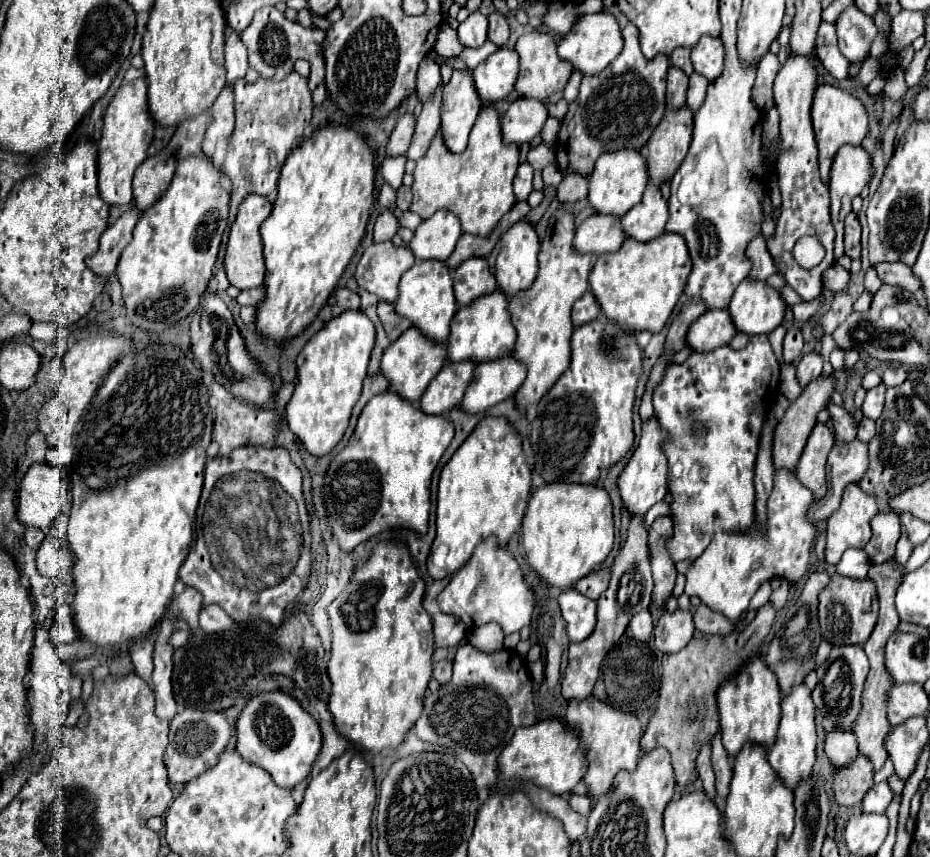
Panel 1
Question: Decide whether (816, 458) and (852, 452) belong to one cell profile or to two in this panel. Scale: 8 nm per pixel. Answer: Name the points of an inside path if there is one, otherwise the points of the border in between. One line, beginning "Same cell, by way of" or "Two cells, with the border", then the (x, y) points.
Two cells, with the border (819, 500), (822, 497), (825, 497), (826, 493), (828, 493), (827, 458), (828, 455), (832, 452), (835, 442)

